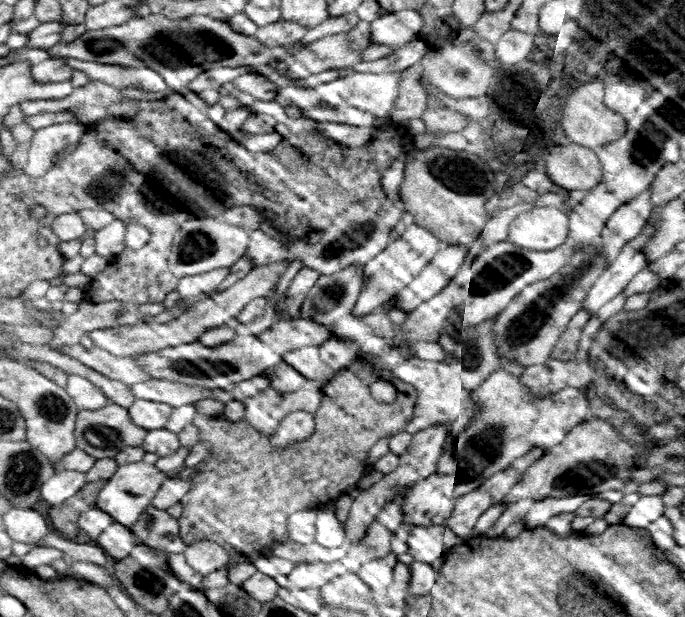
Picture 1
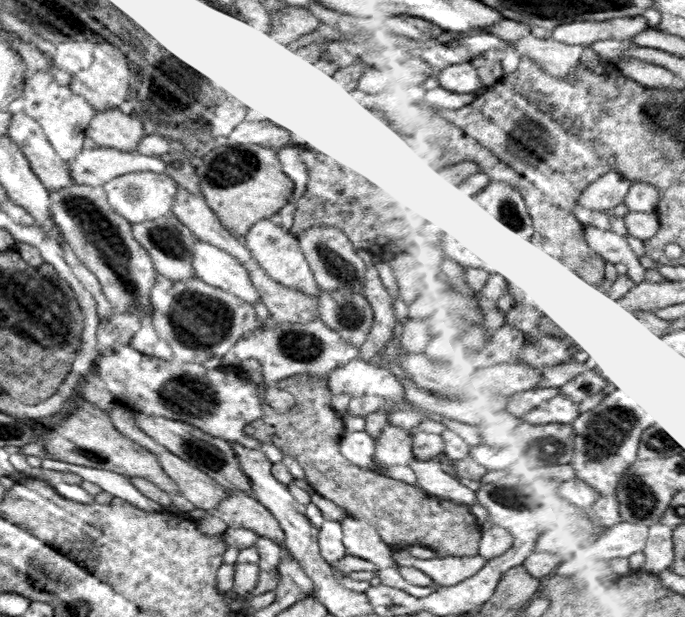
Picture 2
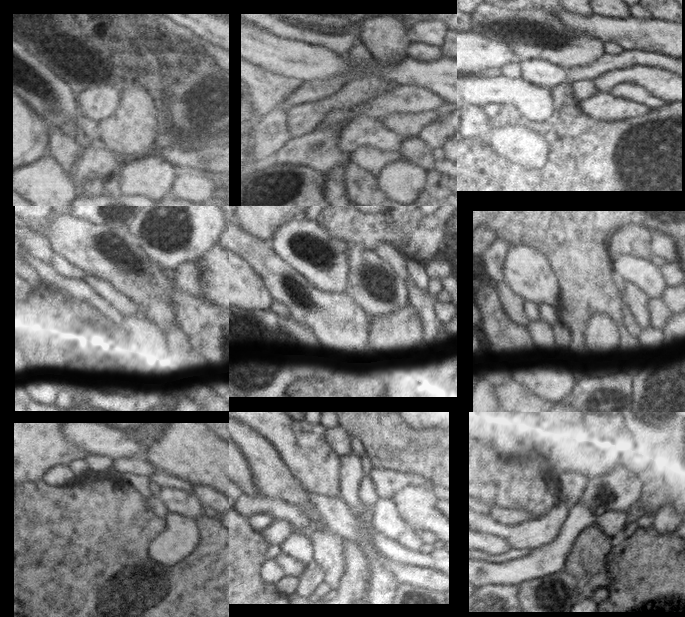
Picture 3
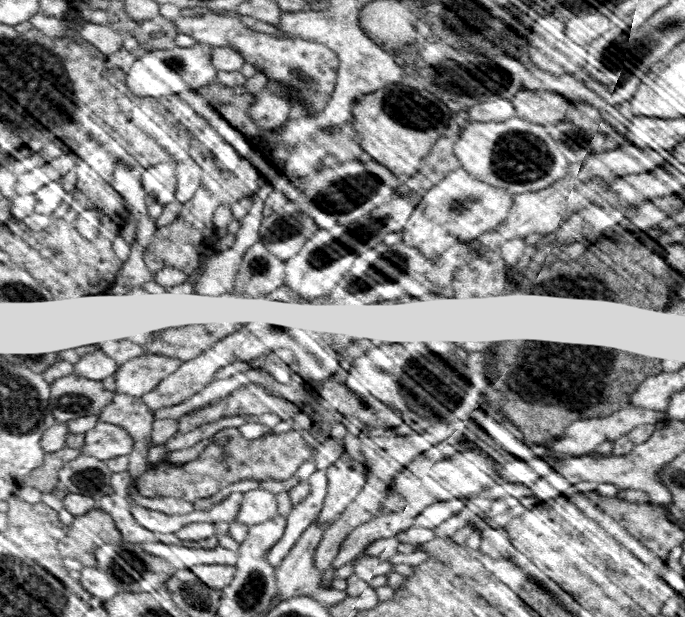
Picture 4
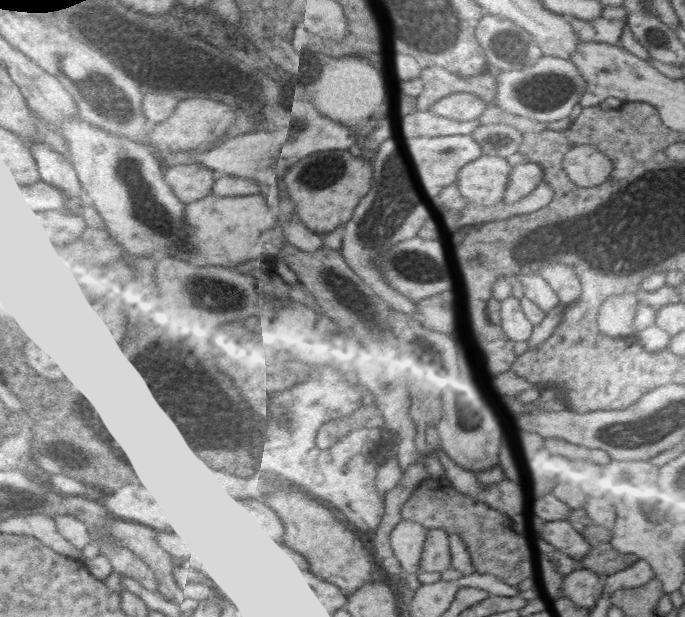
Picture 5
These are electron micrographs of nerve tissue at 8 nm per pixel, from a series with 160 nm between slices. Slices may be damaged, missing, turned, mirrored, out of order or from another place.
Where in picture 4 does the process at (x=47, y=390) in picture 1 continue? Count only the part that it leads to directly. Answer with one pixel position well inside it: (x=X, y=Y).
(x=16, y=412)

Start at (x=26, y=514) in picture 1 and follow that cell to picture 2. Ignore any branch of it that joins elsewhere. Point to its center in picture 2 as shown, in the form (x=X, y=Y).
(x=621, y=541)

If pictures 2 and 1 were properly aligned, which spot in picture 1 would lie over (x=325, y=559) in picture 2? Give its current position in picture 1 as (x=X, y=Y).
(x=334, y=554)

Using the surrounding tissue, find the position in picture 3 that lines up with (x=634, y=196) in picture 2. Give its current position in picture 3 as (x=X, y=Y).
(x=651, y=242)

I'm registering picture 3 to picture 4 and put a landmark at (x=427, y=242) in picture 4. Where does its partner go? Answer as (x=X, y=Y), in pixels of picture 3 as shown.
(x=246, y=314)

